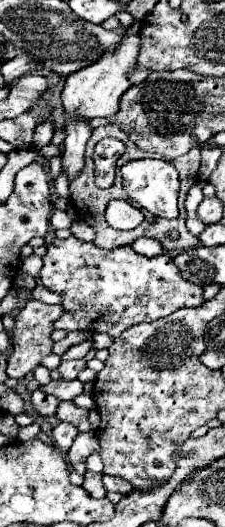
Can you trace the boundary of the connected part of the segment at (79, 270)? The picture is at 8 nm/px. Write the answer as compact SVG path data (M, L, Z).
M52 240L46 248L40 280L62 296L64 314L54 324L58 330L100 330L118 338L134 324L152 322L182 306L194 308L204 302L202 286L182 280L168 254L148 258L130 246L105 250L84 240Z

